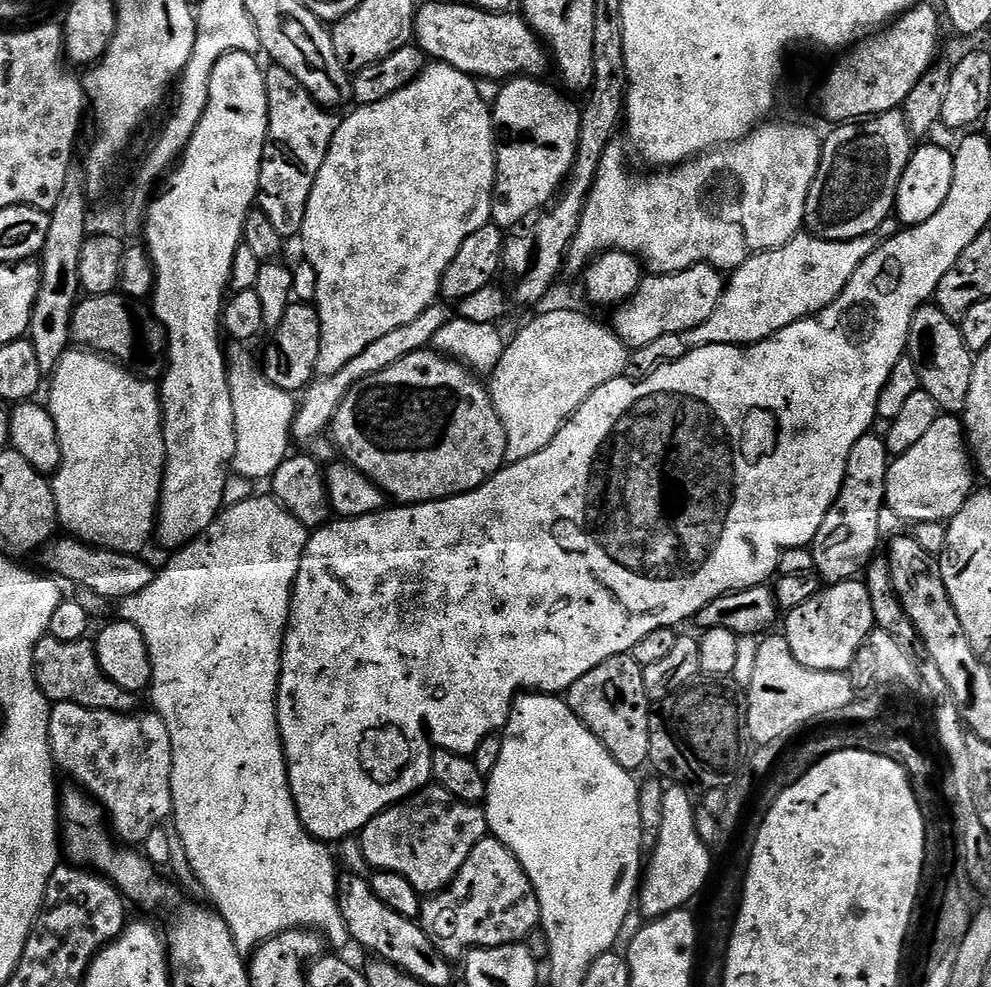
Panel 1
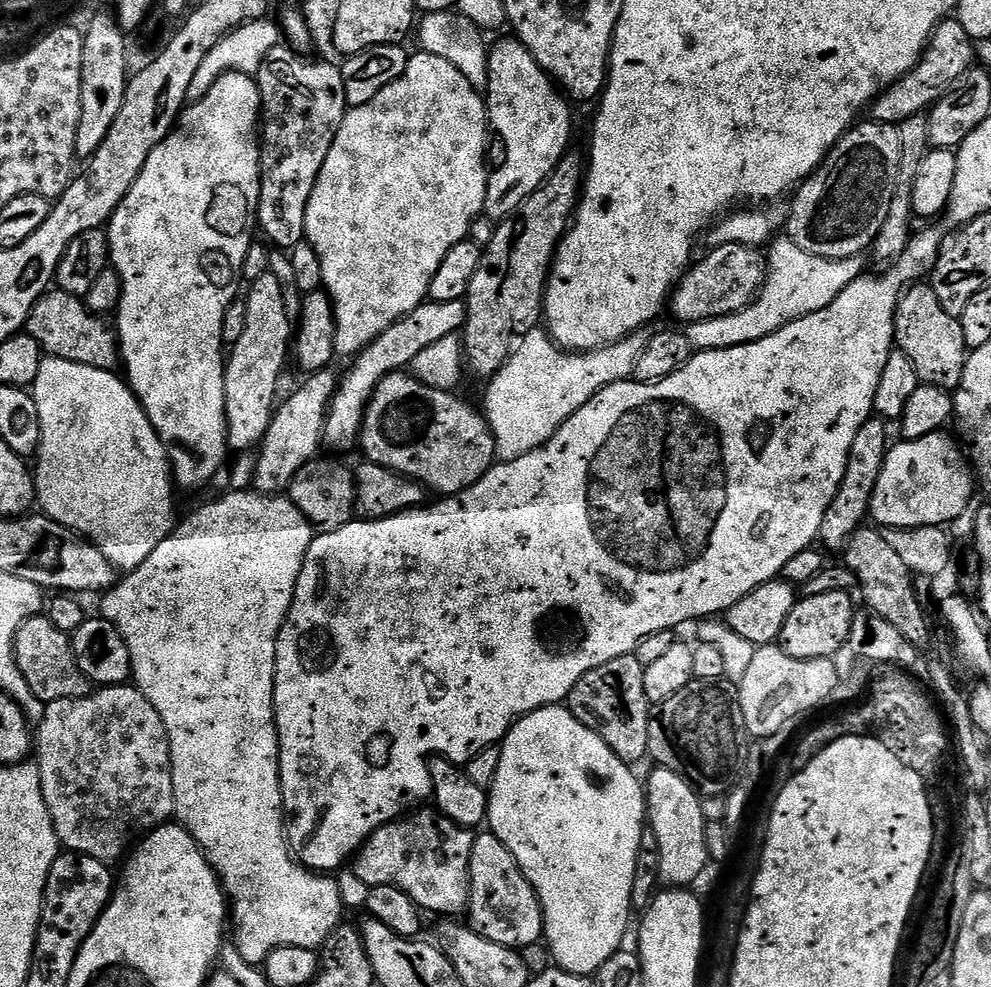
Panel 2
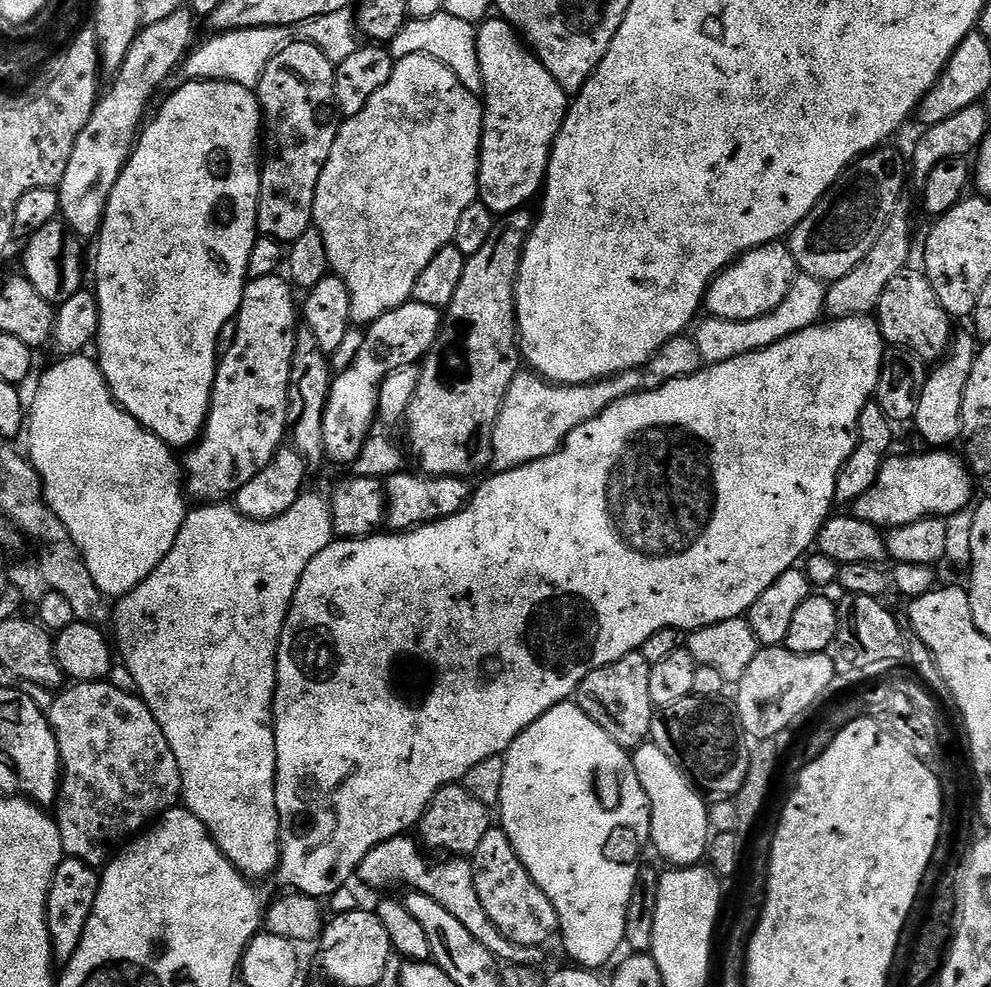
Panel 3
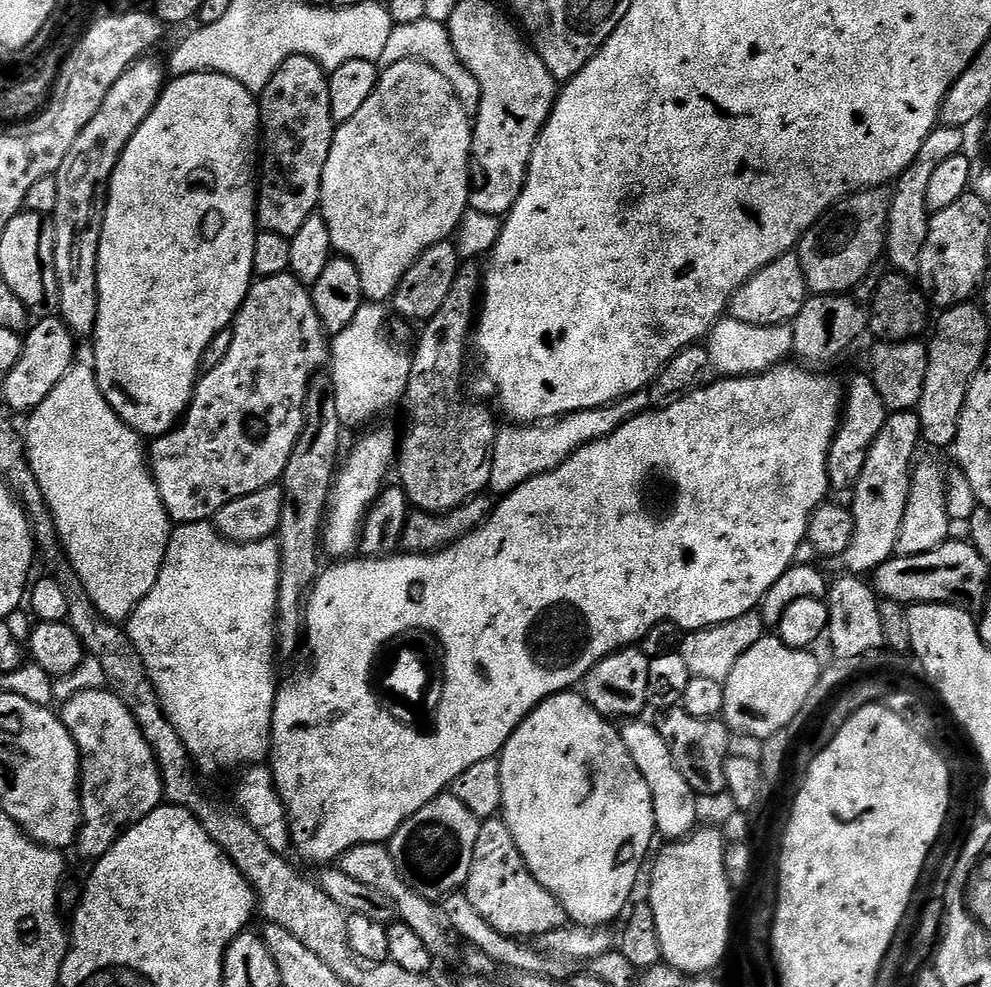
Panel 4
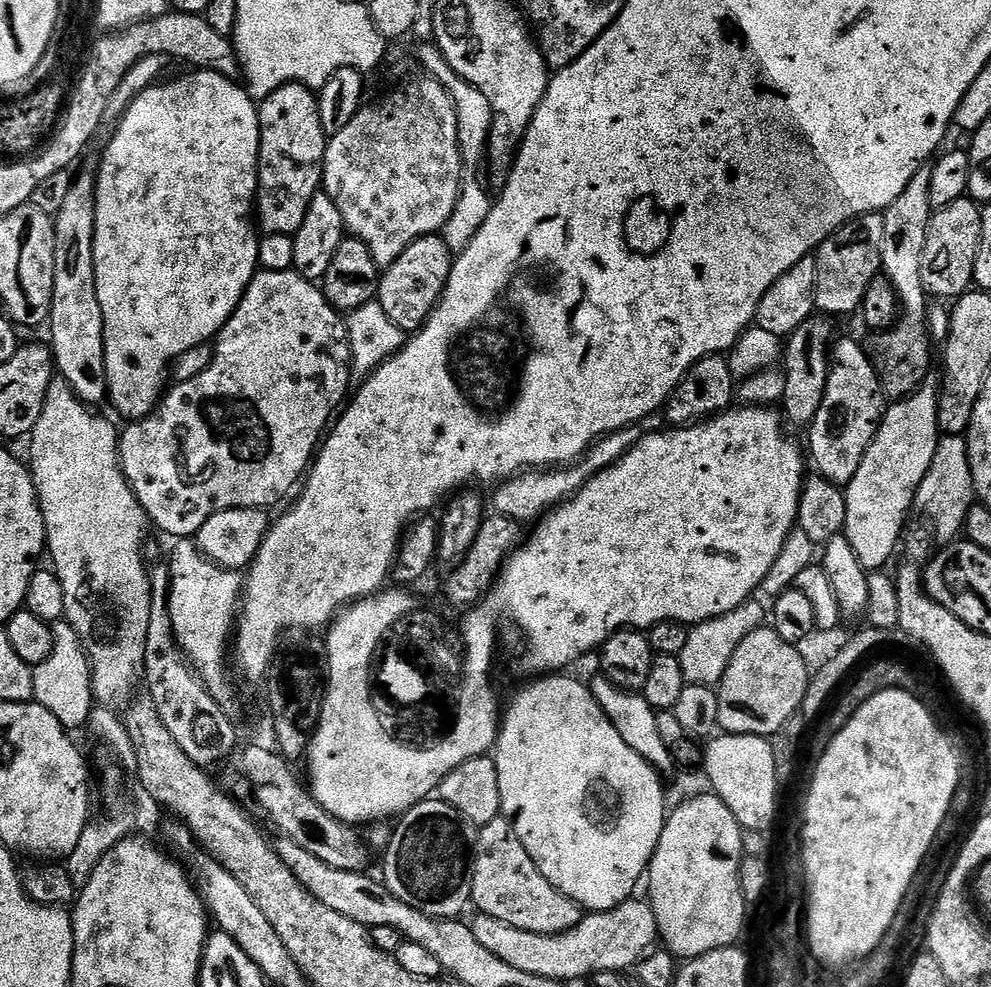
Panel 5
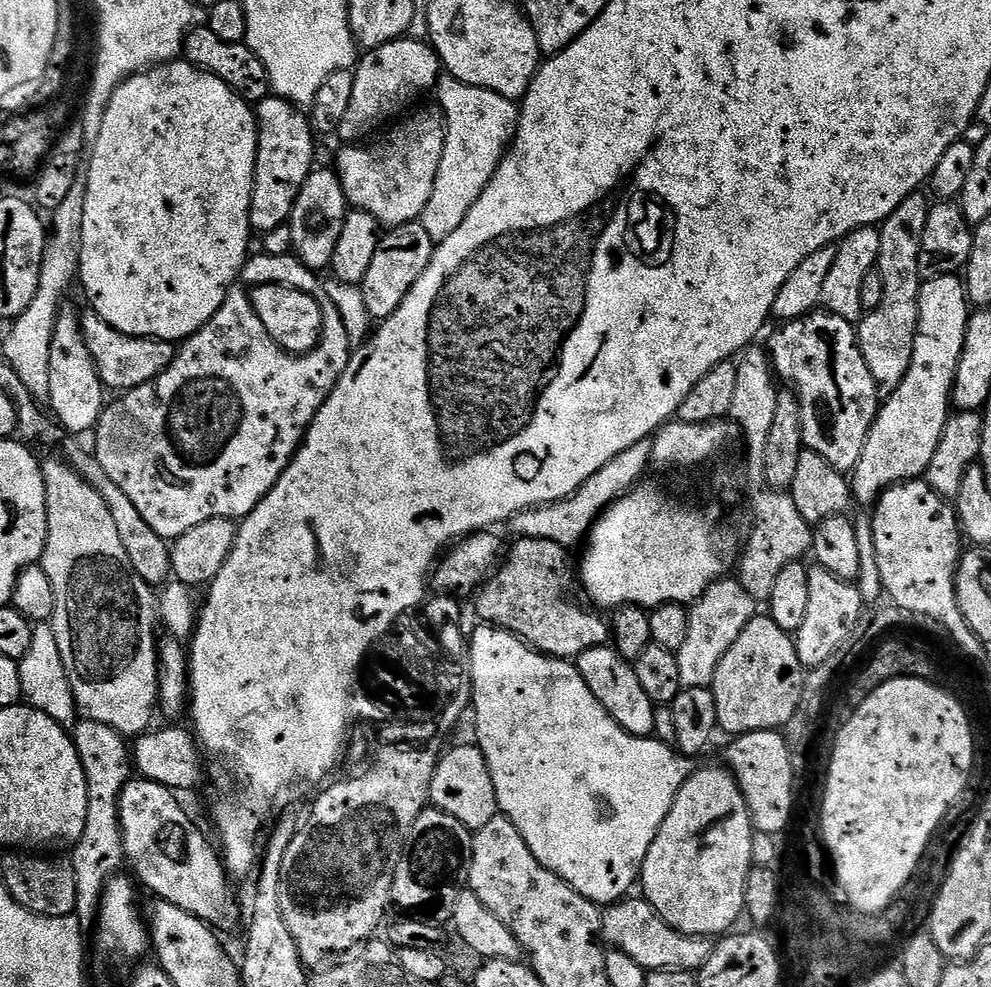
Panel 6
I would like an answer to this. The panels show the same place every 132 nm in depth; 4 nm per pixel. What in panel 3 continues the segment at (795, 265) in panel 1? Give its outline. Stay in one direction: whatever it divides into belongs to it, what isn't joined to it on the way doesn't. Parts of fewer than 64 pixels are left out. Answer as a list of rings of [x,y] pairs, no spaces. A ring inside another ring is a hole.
[[[800,274],[792,283],[790,294],[786,294],[782,306],[778,306],[773,312],[762,318],[754,318],[753,320],[701,319],[694,328],[698,354],[702,354],[705,365],[730,362],[730,358],[738,358],[742,354],[750,354],[763,348],[769,348],[782,342],[782,338],[786,338],[790,334],[798,334],[802,330],[811,328],[821,319],[824,312],[825,291],[825,285],[821,281],[815,280],[813,276]]]

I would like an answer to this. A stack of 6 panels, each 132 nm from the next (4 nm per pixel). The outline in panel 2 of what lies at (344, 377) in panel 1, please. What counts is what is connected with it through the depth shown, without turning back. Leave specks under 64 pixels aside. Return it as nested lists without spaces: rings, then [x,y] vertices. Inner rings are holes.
[[[332,370],[323,372],[314,372],[307,377],[308,380],[288,401],[281,403],[279,407],[273,411],[272,421],[264,435],[263,444],[259,445],[258,457],[256,458],[256,477],[254,488],[257,492],[265,494],[284,494],[294,482],[294,478],[298,474],[298,470],[302,470],[302,466],[306,466],[314,459],[317,459],[316,452],[322,448],[324,440],[324,423],[328,417],[328,407],[332,401],[332,396],[336,393],[338,387],[338,376],[332,373]]]

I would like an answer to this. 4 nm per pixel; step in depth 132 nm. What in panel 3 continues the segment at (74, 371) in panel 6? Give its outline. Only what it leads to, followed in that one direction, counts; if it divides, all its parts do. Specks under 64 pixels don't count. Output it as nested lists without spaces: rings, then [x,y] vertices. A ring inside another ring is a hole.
[[[186,7],[170,14],[170,18],[162,18],[162,22],[144,24],[138,38],[134,38],[134,46],[130,46],[130,54],[126,54],[126,62],[122,62],[120,71],[115,73],[113,80],[116,81],[112,89],[109,92],[107,89],[97,99],[96,109],[90,114],[90,122],[86,122],[86,130],[78,134],[74,154],[70,154],[70,166],[66,166],[66,174],[62,176],[58,189],[63,223],[71,231],[73,228],[78,235],[99,237],[110,194],[145,123],[144,111],[152,95],[171,78],[172,71],[175,68],[177,71],[183,65],[194,44],[192,35],[196,32],[195,22],[192,9]]]

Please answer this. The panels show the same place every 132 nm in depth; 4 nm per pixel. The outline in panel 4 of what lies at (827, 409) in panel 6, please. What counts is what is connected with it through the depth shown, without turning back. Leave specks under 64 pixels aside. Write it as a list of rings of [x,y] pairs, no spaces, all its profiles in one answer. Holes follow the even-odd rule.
[[[871,375],[856,376],[846,388],[846,399],[842,404],[842,419],[836,436],[828,451],[828,483],[831,491],[853,490],[862,470],[866,466],[868,452],[889,418],[888,407],[882,402],[882,394],[874,386]]]

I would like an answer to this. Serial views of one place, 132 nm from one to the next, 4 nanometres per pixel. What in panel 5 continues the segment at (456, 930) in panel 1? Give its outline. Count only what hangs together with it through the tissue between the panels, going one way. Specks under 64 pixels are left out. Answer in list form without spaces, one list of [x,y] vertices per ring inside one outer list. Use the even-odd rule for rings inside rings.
[[[501,814],[494,822],[483,825],[476,833],[476,851],[470,865],[470,888],[472,884],[472,900],[476,903],[475,911],[482,916],[498,918],[498,922],[510,922],[510,926],[518,926],[518,930],[530,930],[534,934],[547,932],[565,932],[579,922],[582,909],[566,894],[552,885],[534,866],[534,858],[526,854],[526,846],[518,838],[512,821]]]

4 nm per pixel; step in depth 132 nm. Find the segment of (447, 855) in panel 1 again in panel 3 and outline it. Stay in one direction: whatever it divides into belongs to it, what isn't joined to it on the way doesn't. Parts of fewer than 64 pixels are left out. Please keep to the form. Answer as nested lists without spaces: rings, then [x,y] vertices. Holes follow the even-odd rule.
[[[408,834],[395,836],[374,846],[370,854],[362,858],[358,880],[361,880],[368,888],[388,888],[391,884],[405,884],[405,889],[426,894],[426,898],[434,898],[434,902],[438,902],[438,906],[442,906],[446,914],[458,918],[458,922],[466,926],[466,931],[477,942],[482,942],[482,946],[486,946],[486,950],[490,950],[490,954],[494,954],[497,961],[518,966],[543,965],[545,951],[543,947],[518,946],[510,942],[510,938],[506,938],[502,930],[494,926],[494,922],[490,922],[482,901],[478,898],[478,890],[474,890],[474,870],[471,859],[436,858],[440,860],[431,860],[430,857],[424,856],[428,855],[425,849],[415,839],[412,841],[410,837],[411,835]]]

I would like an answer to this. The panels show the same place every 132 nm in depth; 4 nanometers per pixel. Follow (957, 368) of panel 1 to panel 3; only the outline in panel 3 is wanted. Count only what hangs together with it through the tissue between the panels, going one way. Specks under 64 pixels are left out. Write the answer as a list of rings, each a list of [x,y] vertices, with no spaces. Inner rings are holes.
[[[909,266],[902,270],[886,286],[882,294],[882,302],[878,302],[874,319],[880,326],[880,333],[884,335],[885,345],[896,350],[910,352],[924,361],[925,365],[932,366],[948,355],[954,343],[952,332],[953,317],[938,302],[938,294],[934,294],[934,286],[930,286],[928,277],[919,267]]]

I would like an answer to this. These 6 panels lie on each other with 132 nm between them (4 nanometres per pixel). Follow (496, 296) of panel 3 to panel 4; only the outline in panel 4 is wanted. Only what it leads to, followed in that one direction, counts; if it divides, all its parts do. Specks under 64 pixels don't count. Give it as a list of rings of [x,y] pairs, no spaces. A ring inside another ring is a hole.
[[[465,263],[456,275],[454,286],[445,305],[428,323],[423,325],[424,333],[416,344],[416,353],[411,353],[412,369],[409,384],[405,388],[402,408],[408,411],[412,421],[408,424],[408,433],[402,436],[402,464],[404,473],[399,483],[408,496],[413,509],[432,512],[436,516],[455,513],[482,493],[488,492],[492,483],[492,451],[496,445],[498,423],[492,412],[484,404],[471,404],[460,400],[460,379],[464,376],[464,367],[468,364],[470,337],[474,332],[474,321],[478,316],[478,301],[482,296],[482,272],[474,265]]]

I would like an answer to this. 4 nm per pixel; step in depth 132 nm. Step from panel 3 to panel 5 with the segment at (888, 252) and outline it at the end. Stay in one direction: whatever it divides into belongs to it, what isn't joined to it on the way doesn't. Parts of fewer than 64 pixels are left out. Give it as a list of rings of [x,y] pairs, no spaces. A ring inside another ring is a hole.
[[[814,314],[787,337],[786,347],[782,352],[782,369],[785,376],[782,416],[791,427],[793,424],[796,428],[804,428],[803,430],[811,429],[818,414],[818,406],[822,406],[830,367],[830,345],[834,340],[831,323],[833,324],[833,321],[827,315]]]

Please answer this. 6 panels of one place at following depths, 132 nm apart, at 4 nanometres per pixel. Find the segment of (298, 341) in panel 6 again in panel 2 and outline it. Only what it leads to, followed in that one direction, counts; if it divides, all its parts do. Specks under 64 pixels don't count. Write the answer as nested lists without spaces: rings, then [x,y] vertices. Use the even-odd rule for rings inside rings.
[[[271,274],[263,276],[251,281],[249,288],[252,289],[248,296],[246,292],[245,329],[242,338],[231,345],[224,370],[228,447],[236,454],[251,453],[263,444],[278,404],[276,391],[280,388],[280,375],[284,372],[284,363],[290,360],[290,345],[294,340],[294,321],[286,314],[278,278]]]

